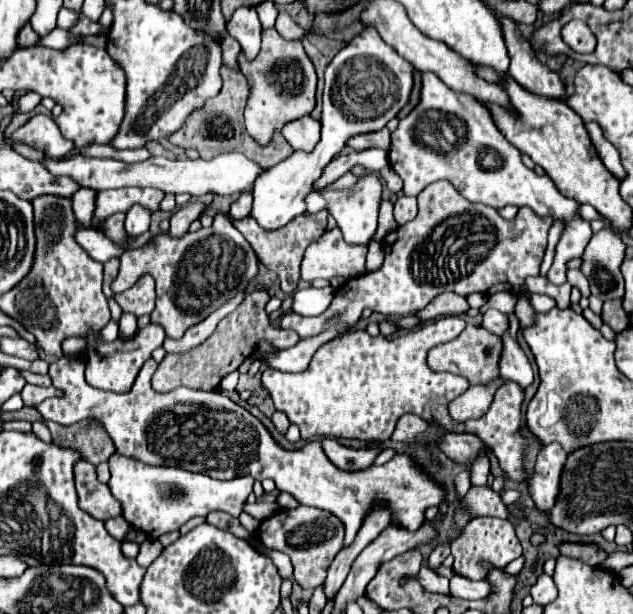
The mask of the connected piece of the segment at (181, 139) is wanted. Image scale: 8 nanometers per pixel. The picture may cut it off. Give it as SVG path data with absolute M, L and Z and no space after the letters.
M222 64L222 82L224 84L222 84L220 94L210 98L202 108L194 110L186 118L186 124L182 124L182 128L178 132L168 136L168 142L174 146L180 146L184 150L188 150L188 148L198 150L200 158L204 158L204 160L212 160L214 156L224 154L224 152L242 152L246 158L258 162L264 168L272 168L278 162L286 160L294 150L290 148L290 144L284 140L282 134L276 134L270 146L260 148L246 132L242 114L244 114L244 106L246 106L246 100L250 94L250 86L248 86L248 80L242 76L242 72L226 68L226 64Z

